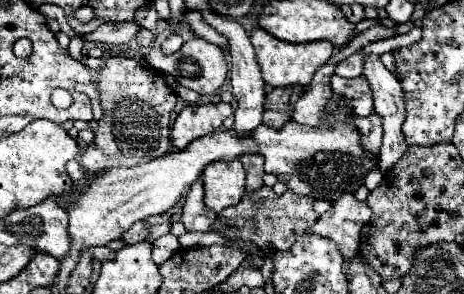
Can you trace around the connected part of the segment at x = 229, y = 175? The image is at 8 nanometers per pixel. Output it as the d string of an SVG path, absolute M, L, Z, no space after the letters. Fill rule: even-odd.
M240 160L210 164L202 172L206 208L220 212L228 206L236 206L246 192L244 176L246 174Z

